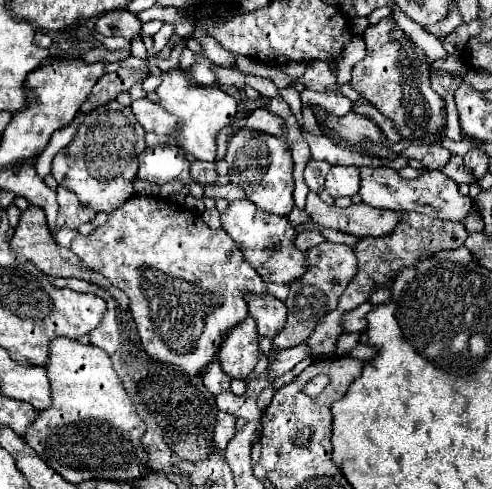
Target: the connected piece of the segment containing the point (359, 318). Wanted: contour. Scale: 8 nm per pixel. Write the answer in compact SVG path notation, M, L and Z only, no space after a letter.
M364 303L352 311L348 311L344 317L342 317L342 327L344 331L356 331L356 333L364 333L368 323L366 323L366 313L372 309L374 305L372 303Z

